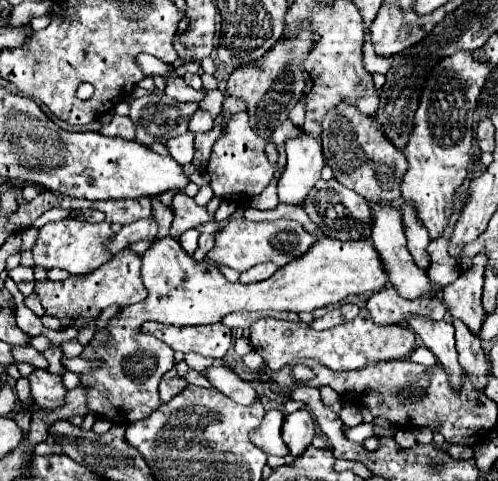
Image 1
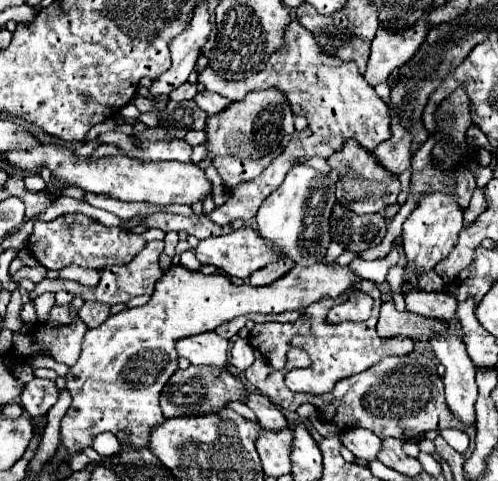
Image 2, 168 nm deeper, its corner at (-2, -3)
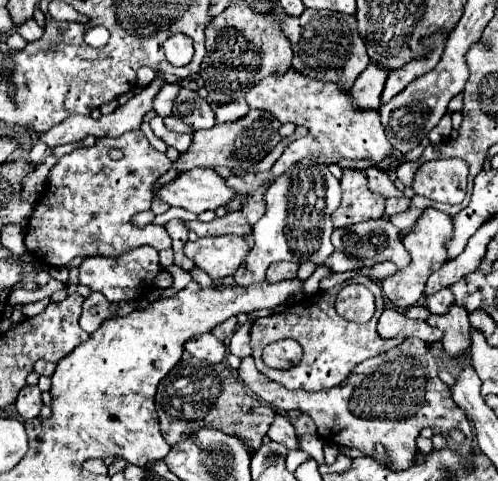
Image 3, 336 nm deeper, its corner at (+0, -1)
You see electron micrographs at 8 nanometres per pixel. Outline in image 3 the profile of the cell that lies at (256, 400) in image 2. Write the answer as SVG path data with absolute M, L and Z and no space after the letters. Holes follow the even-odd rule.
M275 413L275 419L273 419L273 423L267 431L267 437L271 441L277 441L277 443L285 445L287 449L299 449L299 445L297 445L299 437L295 435L295 429L293 429L291 421L281 413Z

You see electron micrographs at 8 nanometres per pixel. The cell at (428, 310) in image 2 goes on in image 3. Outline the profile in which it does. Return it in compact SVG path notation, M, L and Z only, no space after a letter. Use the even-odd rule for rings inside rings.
M449 307L449 311L445 315L427 315L425 323L429 323L431 327L441 329L443 335L443 349L451 355L451 357L459 357L463 353L467 353L467 347L471 343L471 325L469 325L469 317L467 311L463 307Z

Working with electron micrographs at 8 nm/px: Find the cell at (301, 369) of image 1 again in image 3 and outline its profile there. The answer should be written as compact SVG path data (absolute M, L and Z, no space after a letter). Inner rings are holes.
M357 275L357 277L348 280L333 287L333 289L329 289L329 291L319 291L311 297L305 297L305 299L293 303L281 315L261 317L253 323L253 327L251 327L251 349L253 349L255 365L261 373L265 373L269 379L273 379L277 383L283 383L287 389L293 389L293 391L295 389L303 389L303 391L331 389L331 387L337 387L341 381L345 381L345 377L361 361L365 361L369 357L375 357L375 355L381 355L381 353L385 353L385 351L403 343L403 337L393 337L393 339L379 337L379 333L375 331L375 317L369 323L349 323L347 319L343 319L335 313L333 303L335 303L338 292L345 285L352 283L363 283L365 287L371 289L371 293L375 295L377 311L383 311L383 307L385 307L381 287L373 279ZM279 339L295 339L303 347L301 363L287 369L287 371L277 371L277 369L271 369L263 363L263 349L269 343L279 341Z

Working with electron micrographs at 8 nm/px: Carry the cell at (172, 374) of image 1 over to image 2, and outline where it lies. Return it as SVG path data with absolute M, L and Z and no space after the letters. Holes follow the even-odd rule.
M189 365L187 369L177 369L177 373L167 381L161 393L161 409L167 419L171 417L199 417L209 413L219 413L231 401L247 401L247 387L239 377L235 377L225 367L197 367Z

